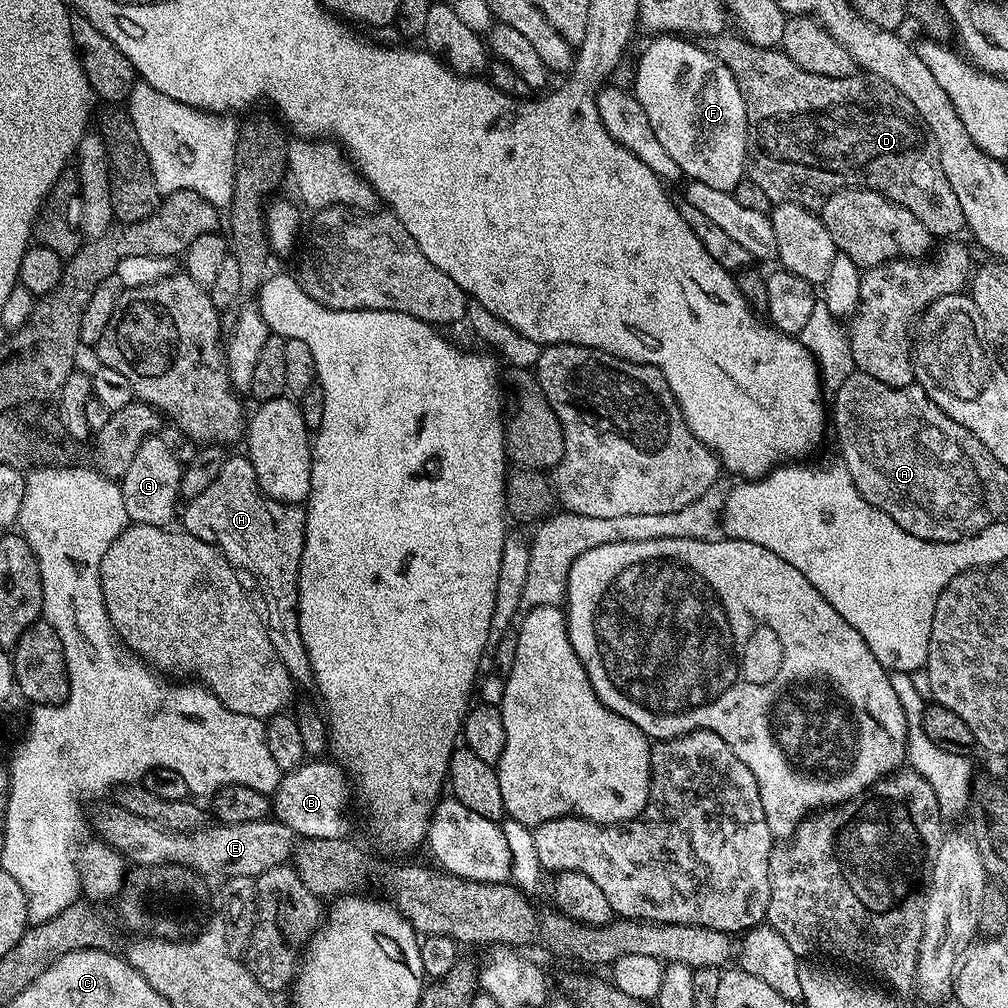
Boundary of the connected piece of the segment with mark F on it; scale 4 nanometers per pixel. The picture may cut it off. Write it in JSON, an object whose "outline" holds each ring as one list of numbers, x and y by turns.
{"outline":[[660,34,649,40,652,41,645,46,644,53,641,54,640,61,636,64,634,95,642,106,642,110,646,110,646,118,650,118,650,126,654,126,654,134,658,137,658,142,662,142,662,150,666,150,666,154,670,154,670,158,674,158,674,162,678,162,681,173,688,180,706,182,706,186,710,186,714,190,732,192,745,179,748,163,748,115,746,114,746,102,743,94,740,93,738,82,732,77,730,70,726,70,726,66,722,66,722,62,718,62,703,46,691,39,681,38,676,34]]}

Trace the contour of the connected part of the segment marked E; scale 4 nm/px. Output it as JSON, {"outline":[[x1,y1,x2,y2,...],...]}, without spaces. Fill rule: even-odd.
{"outline":[[100,800,93,803,89,812,87,809,86,820,89,827,99,835,98,838,109,847,124,856,127,861,139,867,148,867,150,865,178,864,185,868,190,868,197,875,207,878,207,876,220,876,219,878,228,879,230,877,248,877,260,876,268,869,276,865,285,864,291,859,292,853,296,848,296,835,284,823,274,819,265,818,246,822,242,824,222,824,217,823,197,829,191,834,169,832,165,828,160,828,148,819,142,819,140,816,126,810,117,803]]}

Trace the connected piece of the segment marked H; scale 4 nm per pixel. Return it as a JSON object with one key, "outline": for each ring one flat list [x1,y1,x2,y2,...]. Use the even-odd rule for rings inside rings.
{"outline":[[244,454,232,456,228,461,225,459,221,463,221,473,214,482,203,490,202,494,187,501,182,508,183,531,202,542,215,544,241,573,249,572,253,582,260,587,260,592,264,595,263,611,266,613,266,623,270,629,270,642,274,642,278,658,282,658,286,670,297,685,313,683,310,658,306,654,306,646,302,646,298,630,298,574,304,545,304,514,303,507,283,504,280,500,265,496,254,474,252,461]]}

